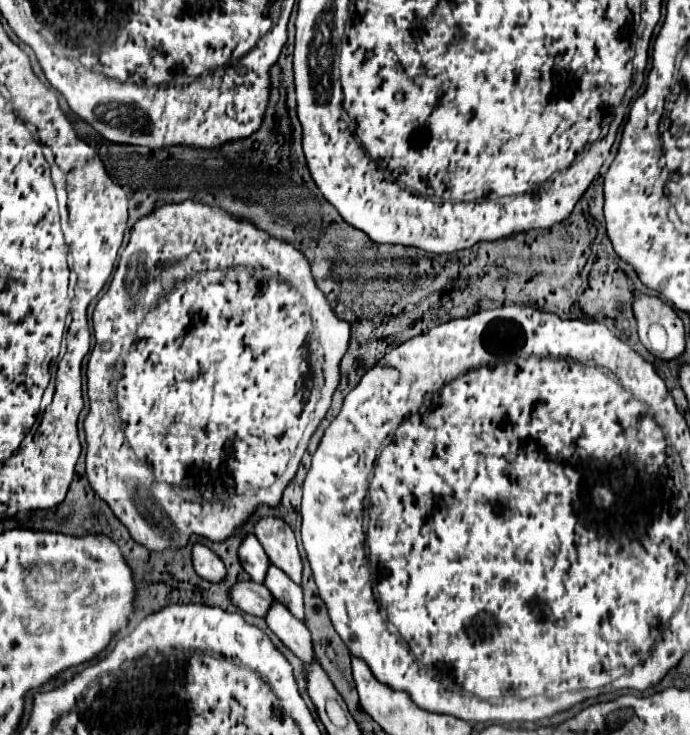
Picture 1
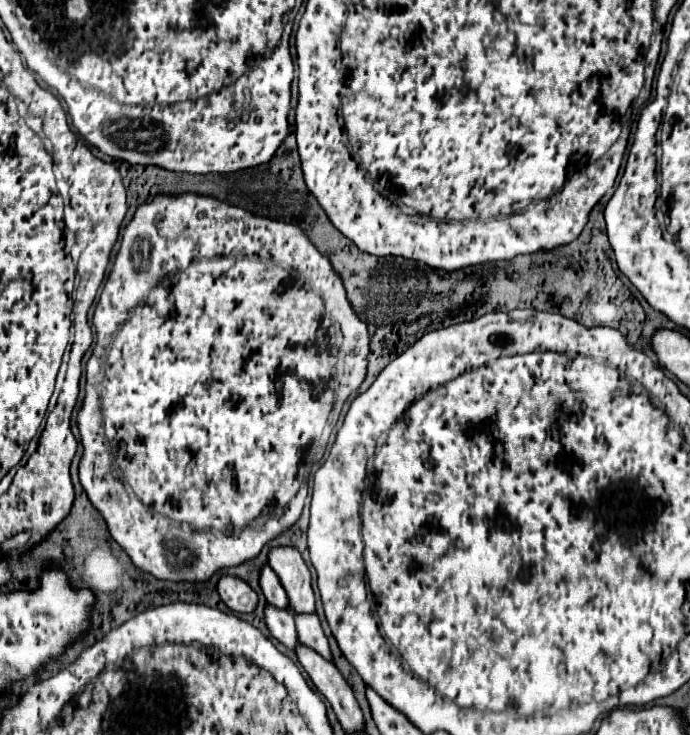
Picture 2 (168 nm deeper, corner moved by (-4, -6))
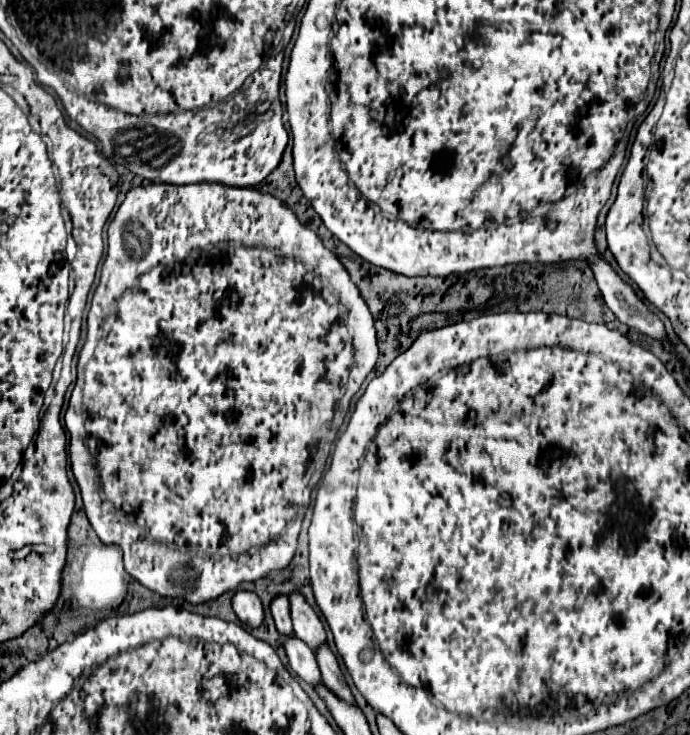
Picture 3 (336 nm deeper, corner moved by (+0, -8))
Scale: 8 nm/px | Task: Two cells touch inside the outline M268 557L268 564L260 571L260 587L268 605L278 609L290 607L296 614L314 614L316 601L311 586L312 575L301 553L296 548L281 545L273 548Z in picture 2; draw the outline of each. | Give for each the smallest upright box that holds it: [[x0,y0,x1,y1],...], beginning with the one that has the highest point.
[[268,545,314,614],[260,564,288,609]]

